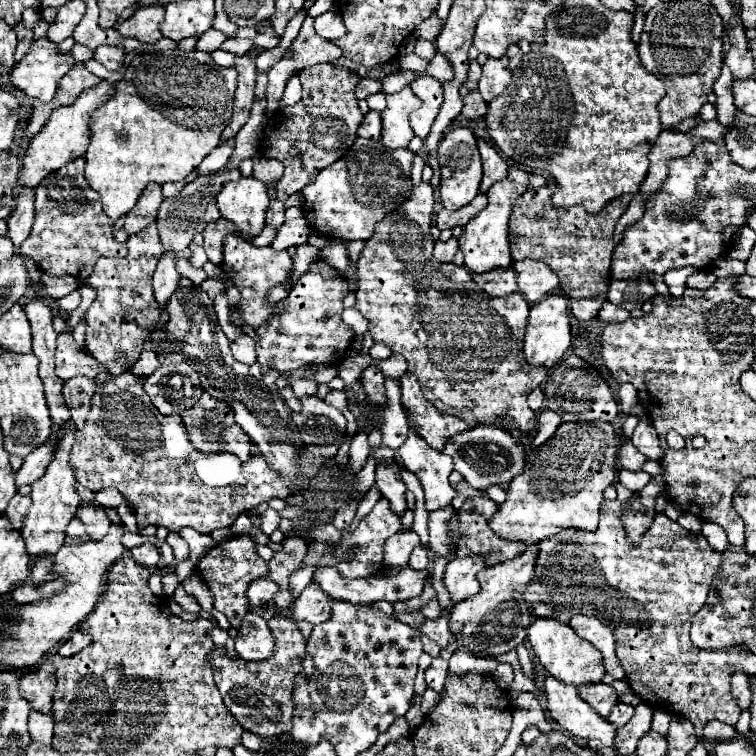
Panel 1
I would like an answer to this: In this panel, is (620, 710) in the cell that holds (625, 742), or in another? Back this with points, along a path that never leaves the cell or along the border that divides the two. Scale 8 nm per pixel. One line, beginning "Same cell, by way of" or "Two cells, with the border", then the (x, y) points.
Two cells, with the border (617, 728), (623, 727), (624, 725), (626, 725), (626, 723), (628, 723), (628, 721), (630, 721), (630, 719), (634, 716), (635, 706)

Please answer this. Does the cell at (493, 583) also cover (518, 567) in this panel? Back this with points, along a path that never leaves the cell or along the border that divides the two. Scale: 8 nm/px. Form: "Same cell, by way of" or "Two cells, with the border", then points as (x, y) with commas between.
Same cell, by way of (505, 572)

